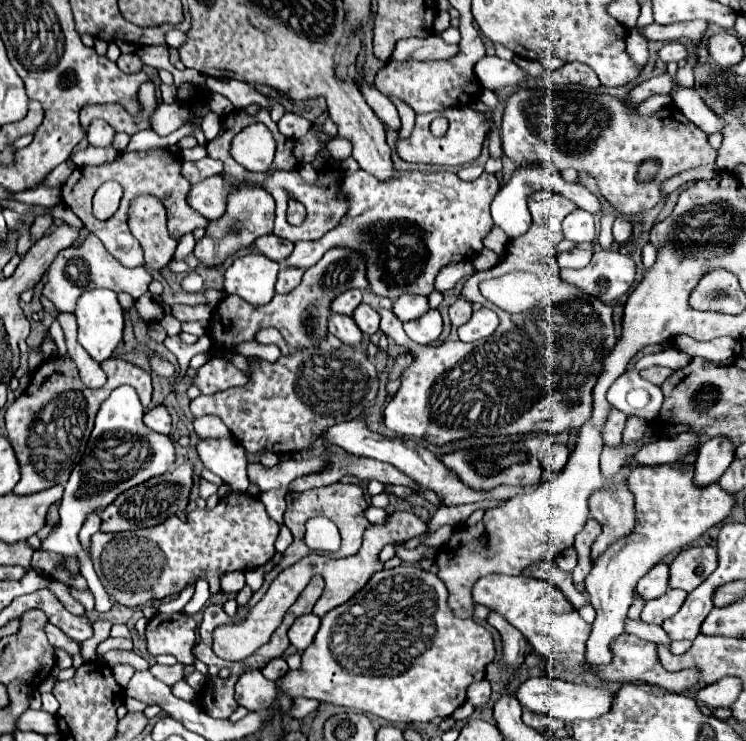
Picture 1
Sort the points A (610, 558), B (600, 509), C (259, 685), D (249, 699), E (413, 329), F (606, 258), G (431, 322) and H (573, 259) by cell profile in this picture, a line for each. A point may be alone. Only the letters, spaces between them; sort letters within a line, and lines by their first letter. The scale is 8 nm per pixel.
A
B
C D
E G
F
H

